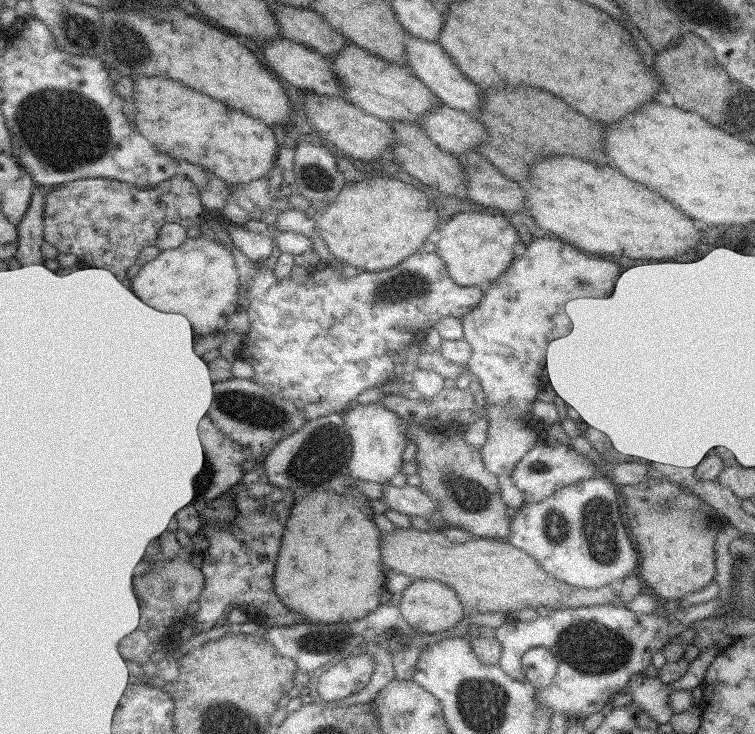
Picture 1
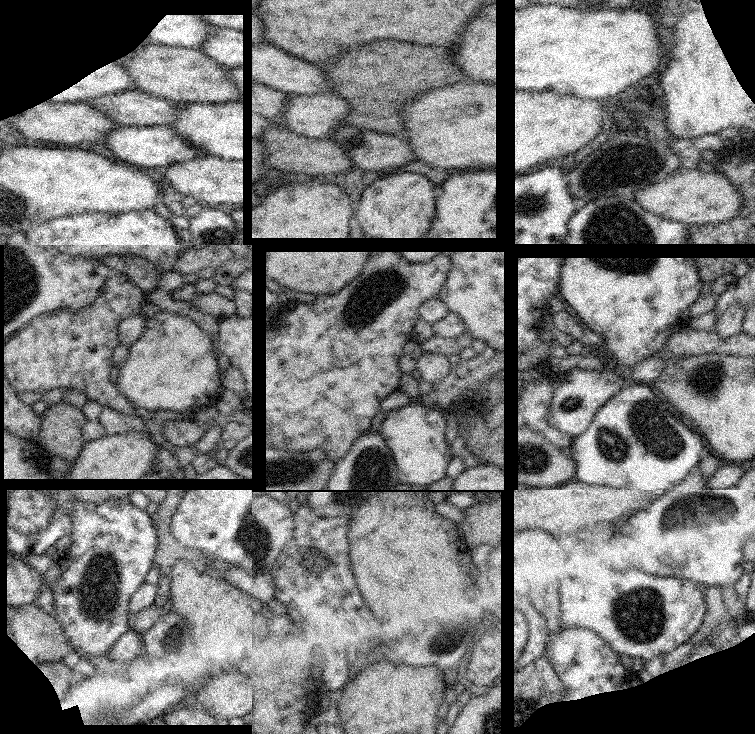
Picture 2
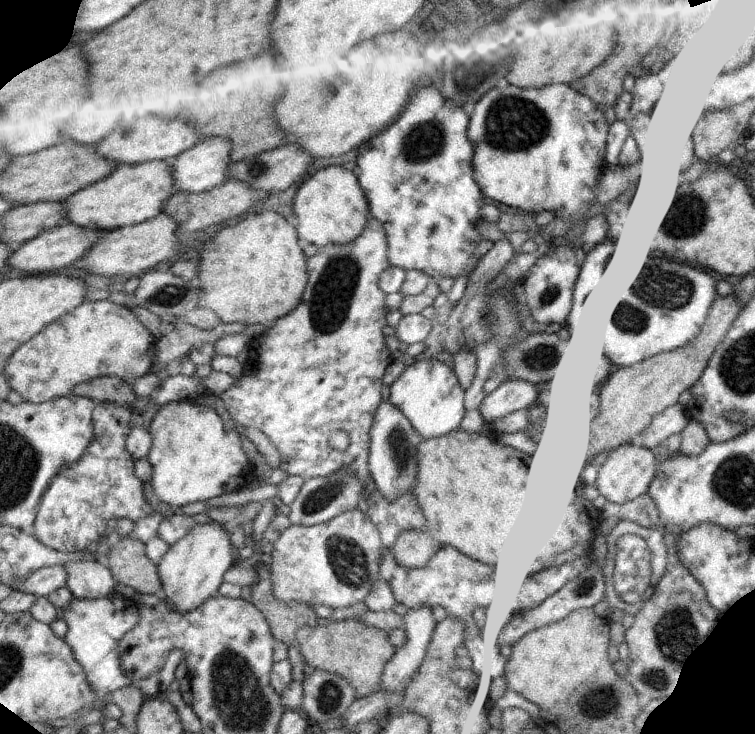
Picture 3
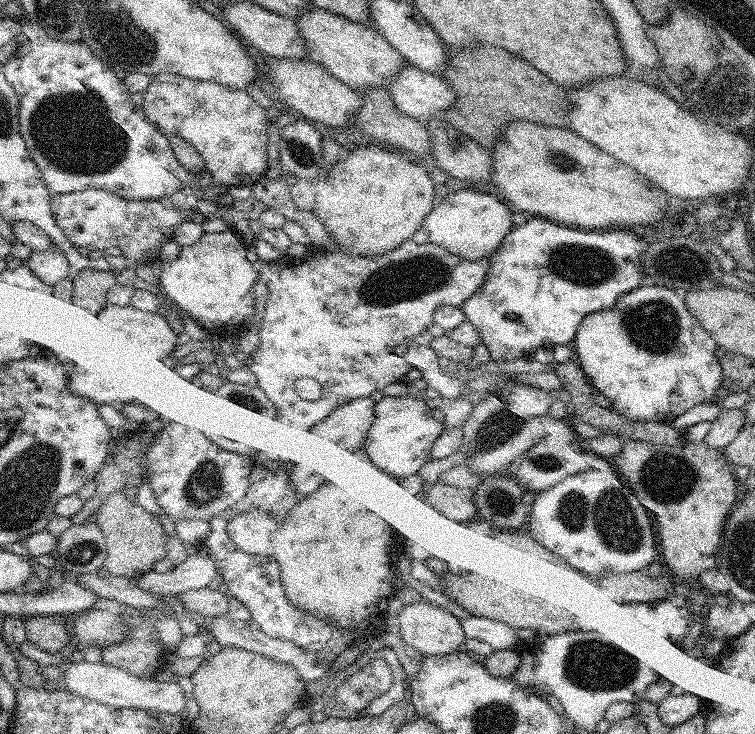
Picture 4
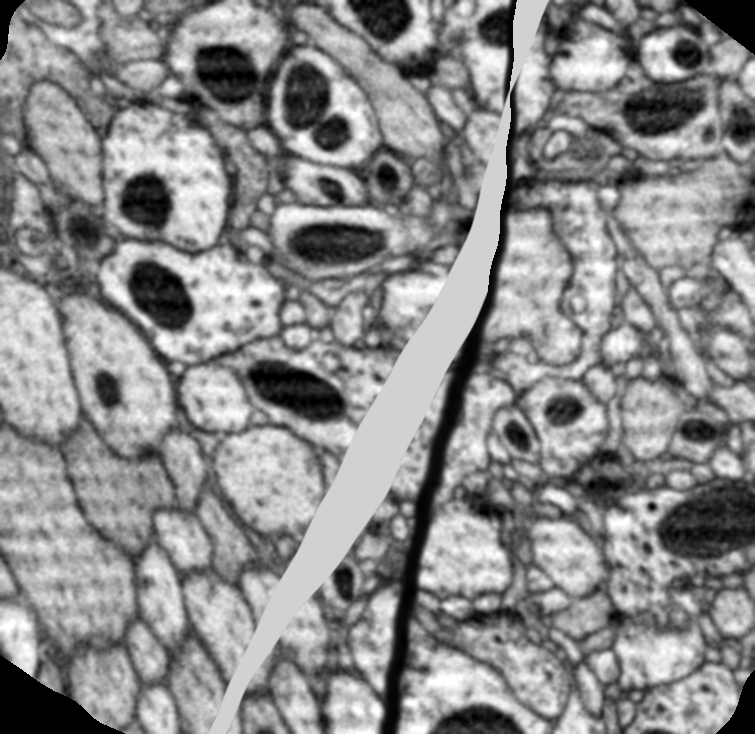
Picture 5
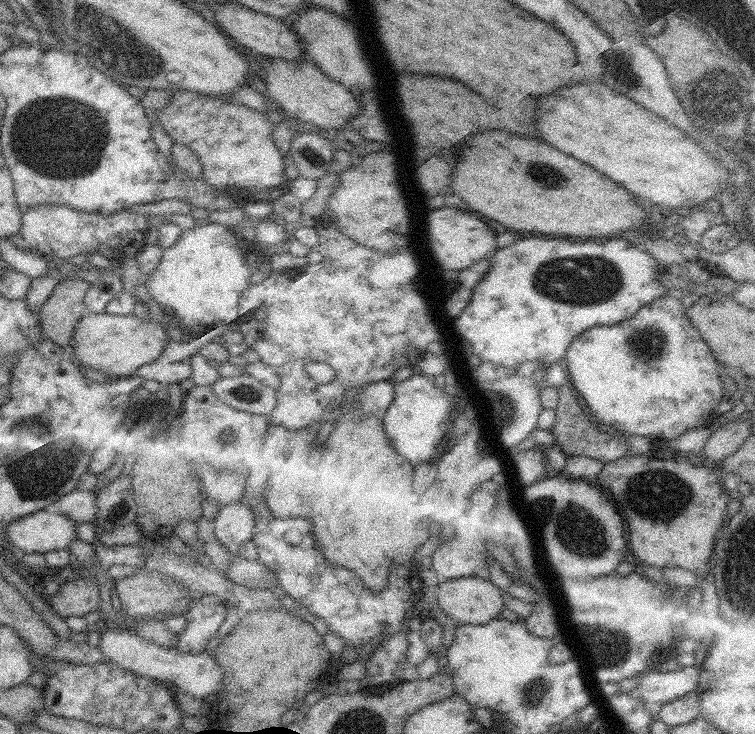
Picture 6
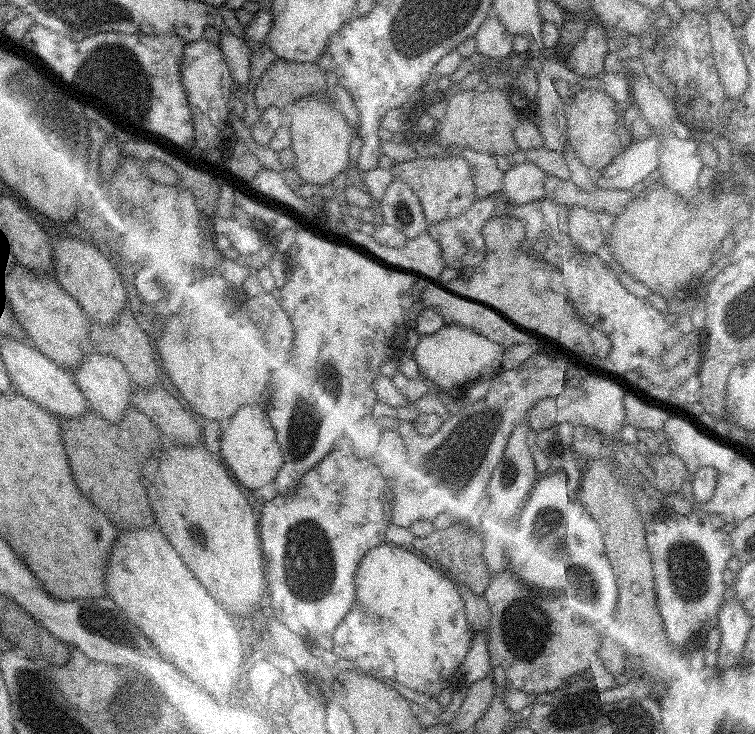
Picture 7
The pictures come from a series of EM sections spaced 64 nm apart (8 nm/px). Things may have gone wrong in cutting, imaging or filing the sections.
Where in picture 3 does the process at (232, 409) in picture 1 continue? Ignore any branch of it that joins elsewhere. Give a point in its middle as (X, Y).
(319, 500)

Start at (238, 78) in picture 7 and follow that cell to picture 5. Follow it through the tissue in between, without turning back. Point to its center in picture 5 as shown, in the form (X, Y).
(591, 690)

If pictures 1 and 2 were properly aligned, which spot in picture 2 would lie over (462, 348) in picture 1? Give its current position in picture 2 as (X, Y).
(451, 322)

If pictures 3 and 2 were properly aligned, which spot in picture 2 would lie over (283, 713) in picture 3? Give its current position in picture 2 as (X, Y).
(130, 628)

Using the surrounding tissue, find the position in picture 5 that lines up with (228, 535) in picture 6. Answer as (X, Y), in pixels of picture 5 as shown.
(623, 344)

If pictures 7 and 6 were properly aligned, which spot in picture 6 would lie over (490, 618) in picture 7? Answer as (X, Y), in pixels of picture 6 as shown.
(645, 459)

